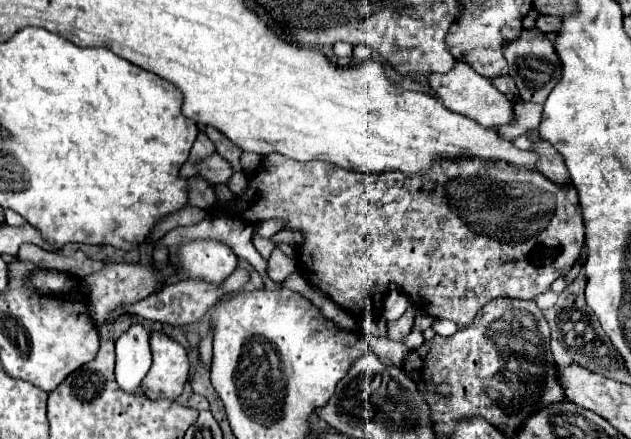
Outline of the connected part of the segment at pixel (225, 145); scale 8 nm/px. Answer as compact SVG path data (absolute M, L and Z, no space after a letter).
M210 126L204 130L204 134L214 142L218 154L220 154L222 158L226 158L226 160L232 164L234 170L242 170L242 166L240 166L240 162L238 162L242 150L240 150L236 144L232 144L224 134L220 134L216 128L210 128Z

